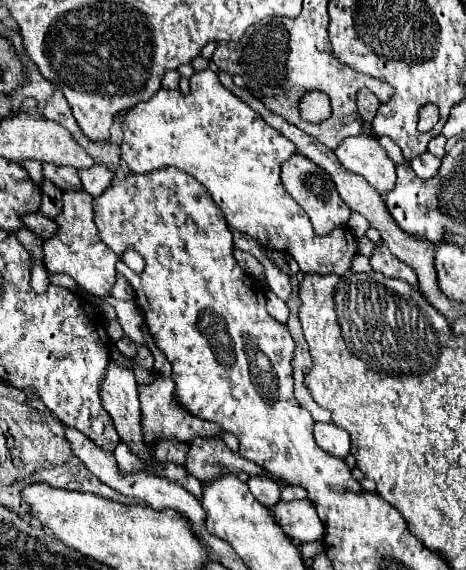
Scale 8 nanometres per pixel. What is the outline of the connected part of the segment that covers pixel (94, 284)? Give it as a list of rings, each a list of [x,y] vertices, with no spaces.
[[[69,190],[63,194],[63,212],[59,218],[55,218],[55,222],[59,224],[59,232],[53,238],[43,242],[45,268],[53,274],[57,272],[69,274],[87,292],[99,298],[107,298],[111,296],[111,288],[117,278],[115,262],[119,258],[99,240],[99,234],[95,232],[91,202],[93,202],[93,196],[85,190]]]

